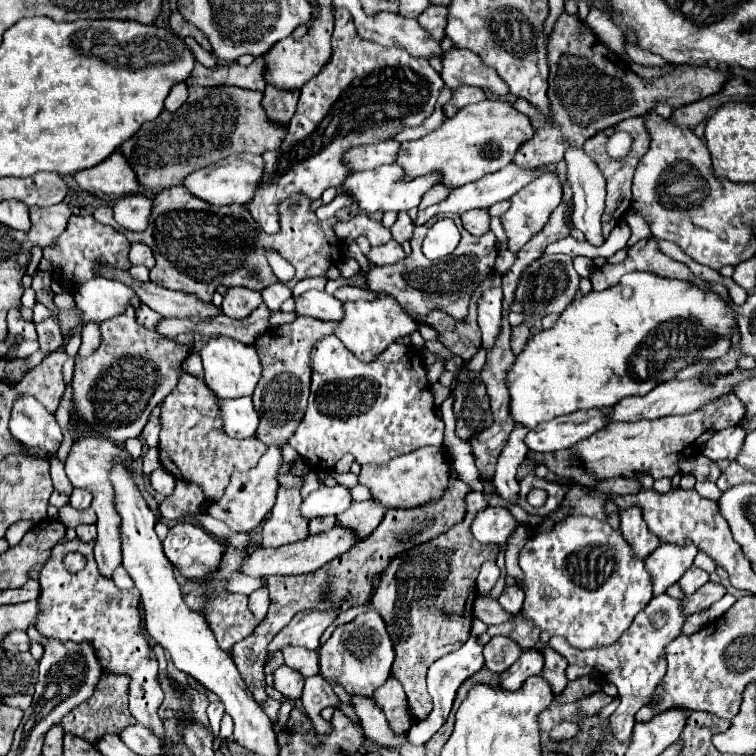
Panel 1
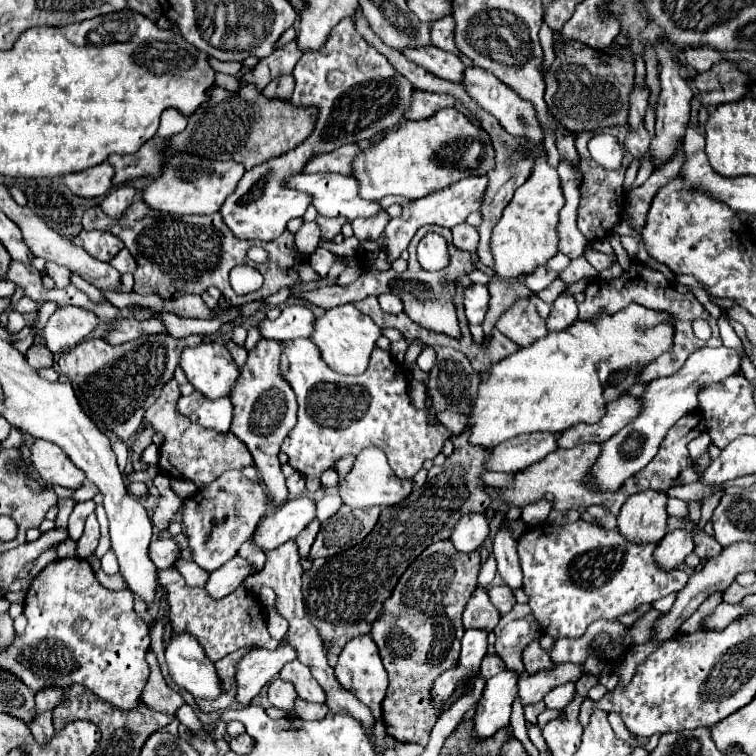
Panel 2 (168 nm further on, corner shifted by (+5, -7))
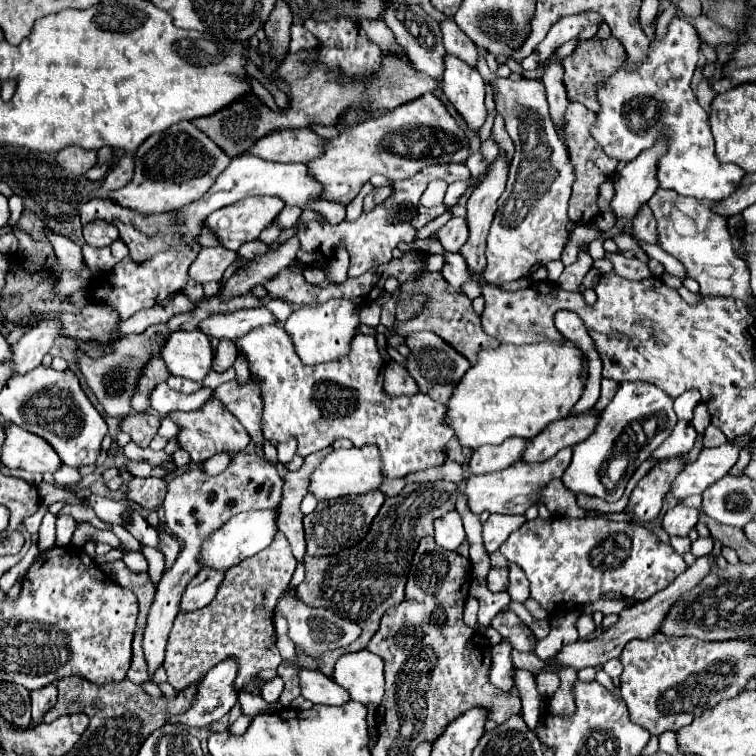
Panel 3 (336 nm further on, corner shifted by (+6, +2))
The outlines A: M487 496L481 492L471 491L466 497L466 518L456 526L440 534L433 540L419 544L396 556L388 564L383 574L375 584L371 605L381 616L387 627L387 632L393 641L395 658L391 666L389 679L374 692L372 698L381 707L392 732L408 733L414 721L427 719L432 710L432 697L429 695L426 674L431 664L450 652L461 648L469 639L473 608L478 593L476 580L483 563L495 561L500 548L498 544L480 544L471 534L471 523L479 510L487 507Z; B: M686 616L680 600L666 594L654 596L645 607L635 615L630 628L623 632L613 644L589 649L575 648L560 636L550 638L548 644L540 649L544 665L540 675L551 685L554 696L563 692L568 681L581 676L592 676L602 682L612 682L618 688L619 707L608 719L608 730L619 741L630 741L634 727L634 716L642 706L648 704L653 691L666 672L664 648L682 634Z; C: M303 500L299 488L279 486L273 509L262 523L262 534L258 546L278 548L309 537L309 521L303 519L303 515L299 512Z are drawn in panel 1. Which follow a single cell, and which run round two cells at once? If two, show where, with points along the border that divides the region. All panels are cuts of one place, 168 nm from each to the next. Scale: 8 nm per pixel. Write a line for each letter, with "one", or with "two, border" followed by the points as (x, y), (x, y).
A: two, border (390, 677), (394, 677), (400, 683), (407, 700), (406, 708), (414, 720)
B: two, border (547, 645), (552, 647), (566, 661), (565, 674), (568, 680)
C: one

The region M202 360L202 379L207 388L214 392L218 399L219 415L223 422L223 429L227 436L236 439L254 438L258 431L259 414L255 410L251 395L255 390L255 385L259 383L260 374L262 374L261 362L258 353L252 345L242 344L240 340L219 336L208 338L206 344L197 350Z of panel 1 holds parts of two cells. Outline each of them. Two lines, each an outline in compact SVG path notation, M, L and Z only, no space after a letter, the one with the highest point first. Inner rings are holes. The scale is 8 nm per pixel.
M219 336L208 338L206 344L197 350L202 360L202 379L217 399L239 399L251 396L262 374L258 353L252 345L242 344L240 340Z
M251 396L218 399L219 415L227 436L236 439L255 437L258 431L259 414L251 399Z

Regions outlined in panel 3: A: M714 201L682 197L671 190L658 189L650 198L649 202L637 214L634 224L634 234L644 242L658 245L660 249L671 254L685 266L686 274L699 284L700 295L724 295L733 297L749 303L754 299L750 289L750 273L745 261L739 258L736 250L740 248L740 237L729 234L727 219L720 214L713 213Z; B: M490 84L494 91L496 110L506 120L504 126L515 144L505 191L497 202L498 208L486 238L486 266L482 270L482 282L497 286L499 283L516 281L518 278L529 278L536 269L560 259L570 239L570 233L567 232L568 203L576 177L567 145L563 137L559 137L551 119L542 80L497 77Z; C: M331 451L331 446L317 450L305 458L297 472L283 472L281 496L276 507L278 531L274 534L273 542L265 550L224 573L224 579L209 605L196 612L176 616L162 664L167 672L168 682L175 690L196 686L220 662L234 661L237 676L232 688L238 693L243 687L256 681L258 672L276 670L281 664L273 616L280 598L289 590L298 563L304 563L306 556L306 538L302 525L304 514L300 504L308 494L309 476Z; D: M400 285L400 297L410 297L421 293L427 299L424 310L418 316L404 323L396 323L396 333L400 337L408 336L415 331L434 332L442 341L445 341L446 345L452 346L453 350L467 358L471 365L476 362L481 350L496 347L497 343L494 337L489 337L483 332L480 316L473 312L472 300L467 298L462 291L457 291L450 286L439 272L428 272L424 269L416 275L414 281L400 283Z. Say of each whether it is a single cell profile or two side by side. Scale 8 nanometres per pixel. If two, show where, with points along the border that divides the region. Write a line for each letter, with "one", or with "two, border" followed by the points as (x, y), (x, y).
A: two, border (647, 204), (654, 217), (658, 244)
B: one
C: two, border (278, 531), (286, 538), (292, 555), (298, 562)
D: one

